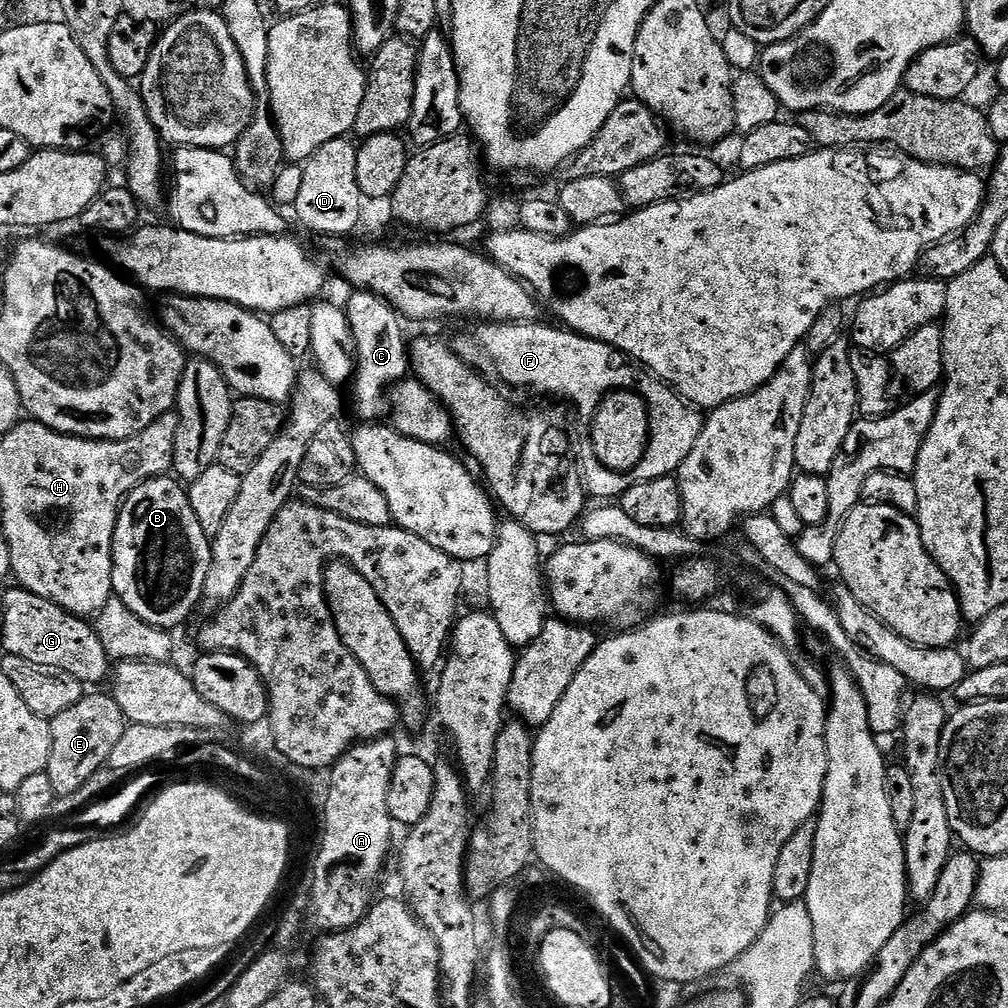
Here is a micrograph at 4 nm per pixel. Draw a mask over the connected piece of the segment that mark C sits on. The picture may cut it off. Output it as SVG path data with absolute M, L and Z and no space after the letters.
M356 290L351 294L353 296L343 305L343 310L348 316L354 349L354 375L350 381L352 408L357 421L376 422L383 412L385 415L389 411L390 400L386 393L393 384L409 375L410 344L407 339L404 341L402 317L396 309L373 292Z

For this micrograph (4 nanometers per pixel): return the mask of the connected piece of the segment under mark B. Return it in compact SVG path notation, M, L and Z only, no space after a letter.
M171 475L155 476L139 484L139 486L124 499L124 503L120 505L118 522L114 526L114 546L112 547L112 591L115 599L126 602L126 606L130 606L130 610L134 610L134 614L138 614L138 618L142 618L142 622L150 622L150 626L176 630L176 627L195 610L196 603L201 603L201 601L204 600L204 583L208 577L208 571L211 565L212 540L202 530L202 525L198 523L198 518L194 514L194 506L190 506L190 498L188 497L185 485L181 483L179 479L173 478Z

